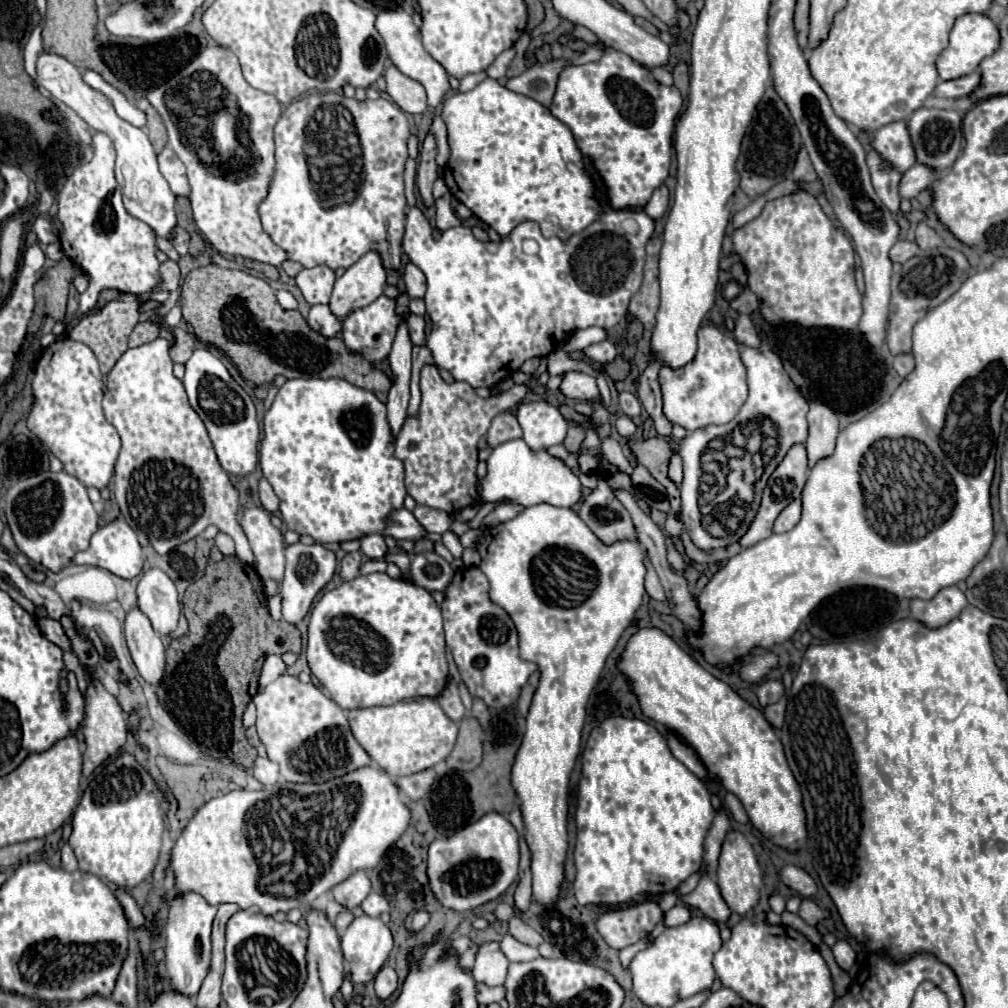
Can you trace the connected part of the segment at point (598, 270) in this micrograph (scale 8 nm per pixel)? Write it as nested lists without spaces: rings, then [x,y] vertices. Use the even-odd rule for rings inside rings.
[[[413,206],[407,214],[403,250],[427,278],[425,306],[433,320],[433,330],[425,346],[431,348],[437,366],[449,370],[455,380],[463,380],[473,388],[493,388],[503,378],[513,376],[525,360],[543,358],[561,348],[573,330],[589,326],[613,328],[627,314],[631,296],[641,288],[645,244],[651,234],[653,220],[643,210],[607,208],[593,224],[565,242],[559,240],[559,236],[545,238],[539,224],[529,220],[517,224],[511,234],[501,236],[499,242],[481,242],[473,236],[471,228],[465,226],[449,228],[439,240],[433,240],[427,218]],[[527,238],[539,244],[539,252],[533,256],[521,250]]]

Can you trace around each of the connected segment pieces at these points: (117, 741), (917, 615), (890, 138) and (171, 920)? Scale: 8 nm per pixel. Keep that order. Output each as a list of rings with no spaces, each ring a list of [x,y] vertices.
[[[91,682],[85,692],[85,720],[83,720],[83,738],[85,738],[85,752],[83,752],[83,776],[89,776],[99,764],[109,758],[115,758],[127,740],[127,724],[125,714],[101,682]]]
[[[957,586],[939,590],[931,600],[911,600],[911,618],[931,626],[939,628],[951,622],[959,612],[967,606],[967,598]]]
[[[903,120],[879,128],[873,134],[873,148],[897,172],[905,172],[917,162],[913,146],[911,146],[911,140],[909,140],[907,124]]]
[[[189,892],[187,896],[177,896],[169,902],[169,916],[165,924],[165,974],[173,988],[185,996],[197,994],[203,978],[209,972],[211,960],[211,924],[215,918],[217,908],[207,904],[203,896]]]

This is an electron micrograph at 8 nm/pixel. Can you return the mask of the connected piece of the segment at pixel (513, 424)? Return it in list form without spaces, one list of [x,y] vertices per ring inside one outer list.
[[[503,412],[503,414],[499,414],[499,416],[493,418],[491,428],[487,432],[487,442],[489,442],[491,448],[495,448],[495,446],[499,446],[503,442],[517,440],[521,436],[523,436],[523,432],[519,428],[517,418],[511,412]]]

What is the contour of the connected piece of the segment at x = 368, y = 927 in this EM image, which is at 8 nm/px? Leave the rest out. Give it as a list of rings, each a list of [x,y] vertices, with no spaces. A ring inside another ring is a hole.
[[[359,916],[341,934],[341,948],[349,962],[351,980],[355,984],[365,984],[373,980],[385,964],[393,948],[393,938],[379,918]]]

